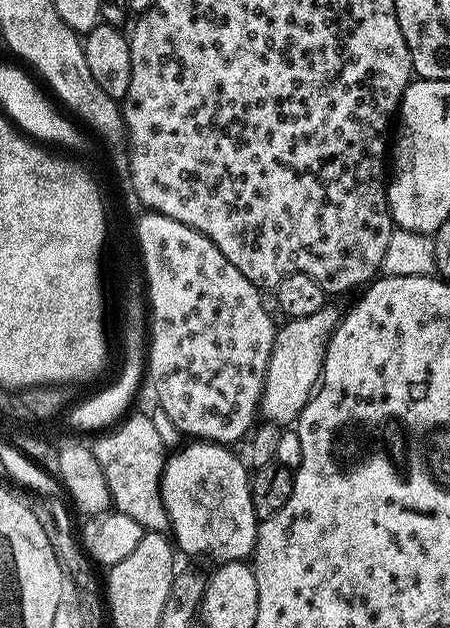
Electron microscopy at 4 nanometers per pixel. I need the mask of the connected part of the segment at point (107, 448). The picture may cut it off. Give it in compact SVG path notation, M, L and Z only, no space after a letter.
M147 412L135 413L125 416L115 428L91 442L94 459L98 459L106 475L115 512L130 515L130 519L137 520L146 531L164 533L169 528L169 519L160 494L160 480L163 478L166 446L151 416Z

